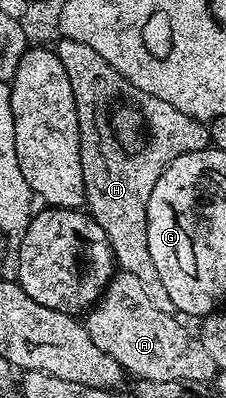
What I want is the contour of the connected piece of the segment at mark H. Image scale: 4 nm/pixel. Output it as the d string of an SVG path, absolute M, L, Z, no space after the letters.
M65 38L59 41L56 51L64 70L68 70L68 82L72 82L78 115L80 166L86 187L85 211L90 213L100 230L108 234L108 242L119 269L140 278L144 294L152 299L156 310L173 315L176 308L148 251L146 207L148 198L152 198L152 186L156 186L156 178L160 178L160 174L164 174L166 167L180 154L194 152L205 145L210 139L210 129L203 121L184 114L184 110L176 110L176 106L168 106L168 102L152 98L152 94L138 92L137 103L140 105L148 139L141 145L142 152L134 152L129 156L126 153L129 151L114 139L111 129L98 117L98 107L101 104L113 105L118 102L113 100L118 100L121 96L135 95L134 85L128 83L108 61L100 58L92 46L84 46L82 42Z

